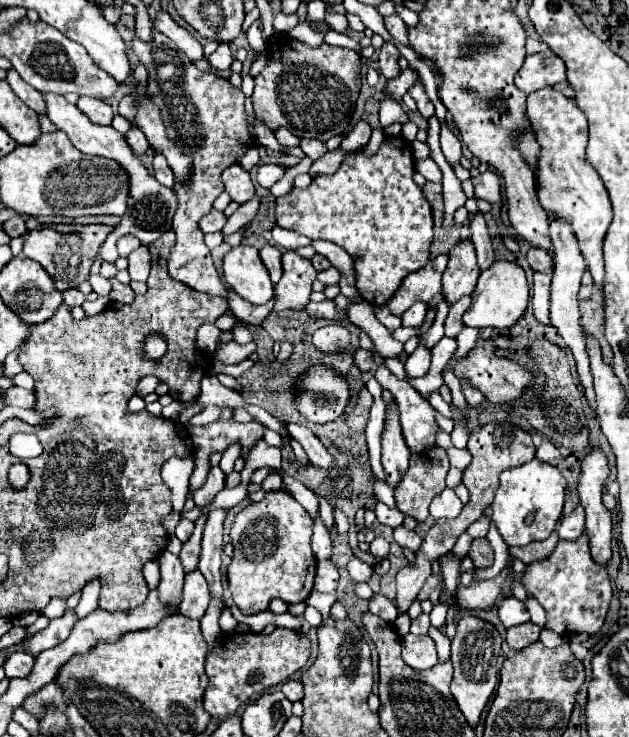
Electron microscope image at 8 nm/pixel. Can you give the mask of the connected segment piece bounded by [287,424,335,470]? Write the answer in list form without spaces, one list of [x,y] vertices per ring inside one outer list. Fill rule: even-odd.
[[[287,424],[287,430],[305,448],[305,452],[315,468],[323,468],[323,470],[335,468],[335,458],[329,454],[329,450],[319,442],[319,438],[309,428],[299,426],[299,424]]]

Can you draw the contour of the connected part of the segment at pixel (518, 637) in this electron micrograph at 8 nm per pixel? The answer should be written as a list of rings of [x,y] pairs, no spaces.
[[[525,622],[525,624],[521,624],[521,626],[507,628],[505,640],[507,640],[507,644],[509,644],[511,648],[523,650],[523,648],[527,648],[531,642],[535,642],[535,640],[539,638],[539,632],[541,632],[541,628],[539,628],[537,624]]]

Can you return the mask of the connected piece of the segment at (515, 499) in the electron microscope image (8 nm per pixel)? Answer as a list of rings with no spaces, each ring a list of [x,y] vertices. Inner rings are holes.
[[[537,458],[519,466],[509,468],[501,474],[501,486],[491,504],[493,522],[507,542],[507,546],[525,546],[535,540],[545,540],[555,530],[555,524],[563,512],[565,500],[565,482],[561,472]]]

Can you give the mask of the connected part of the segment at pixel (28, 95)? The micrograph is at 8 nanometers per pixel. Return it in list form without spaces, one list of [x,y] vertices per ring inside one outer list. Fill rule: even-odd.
[[[13,68],[7,70],[7,78],[5,78],[5,80],[7,80],[9,86],[13,88],[13,92],[15,92],[29,108],[33,108],[33,110],[39,112],[39,114],[45,114],[45,106],[43,106],[41,92],[37,92],[37,90],[31,88],[31,86],[27,86],[27,82],[23,82]]]

